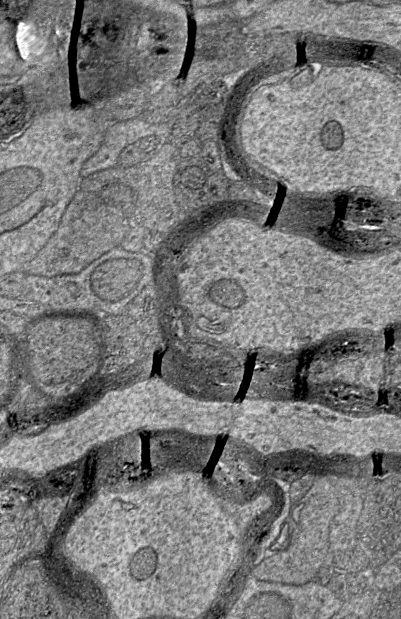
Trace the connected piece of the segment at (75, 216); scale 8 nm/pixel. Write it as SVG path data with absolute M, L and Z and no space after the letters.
M78 189L56 232L36 257L19 271L46 277L78 273L104 253L120 246L131 227L131 219L120 209L104 202L98 194Z

